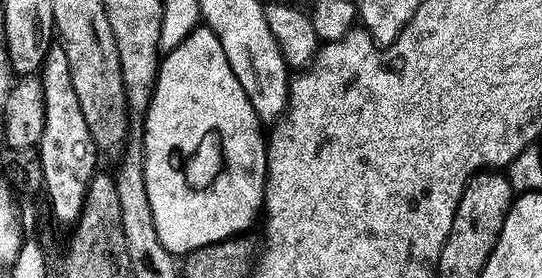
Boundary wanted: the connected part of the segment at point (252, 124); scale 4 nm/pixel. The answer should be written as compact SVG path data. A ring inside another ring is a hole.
M197 29L177 47L171 48L163 56L160 64L160 75L156 78L156 88L152 94L152 104L148 106L148 114L143 116L144 132L144 172L146 173L146 193L150 197L150 209L154 211L154 225L158 229L158 237L162 245L177 257L189 255L191 251L202 249L206 245L221 243L227 239L235 239L241 233L251 232L252 222L256 214L261 214L264 205L264 186L268 184L268 145L266 131L260 122L254 105L250 105L250 97L246 97L246 89L242 89L242 81L234 77L234 69L230 69L230 61L226 61L226 53L222 49L222 41L212 31Z

